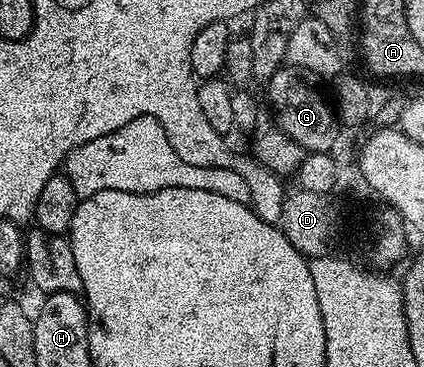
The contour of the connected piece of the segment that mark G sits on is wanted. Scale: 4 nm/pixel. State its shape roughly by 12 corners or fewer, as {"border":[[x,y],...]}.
{"border":[[303,72],[266,82],[276,125],[308,153],[332,153],[342,132],[333,102]]}

